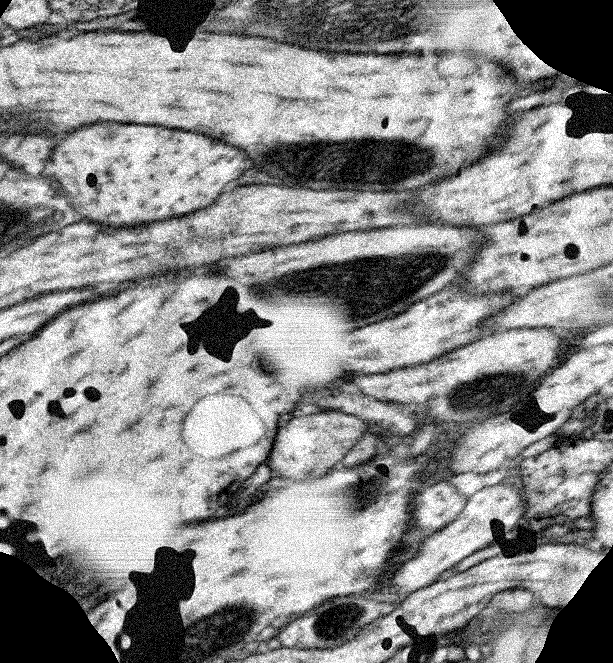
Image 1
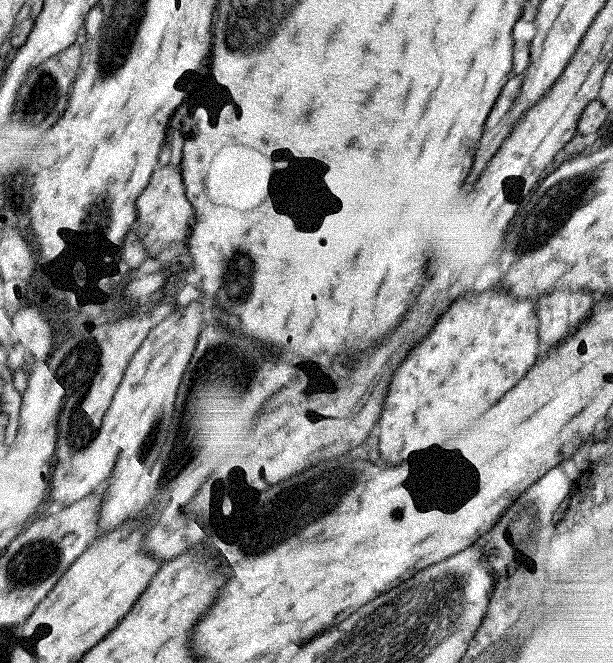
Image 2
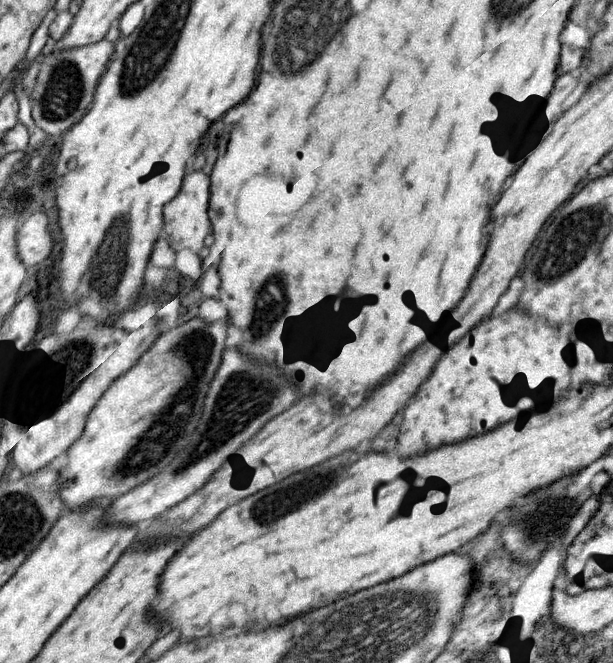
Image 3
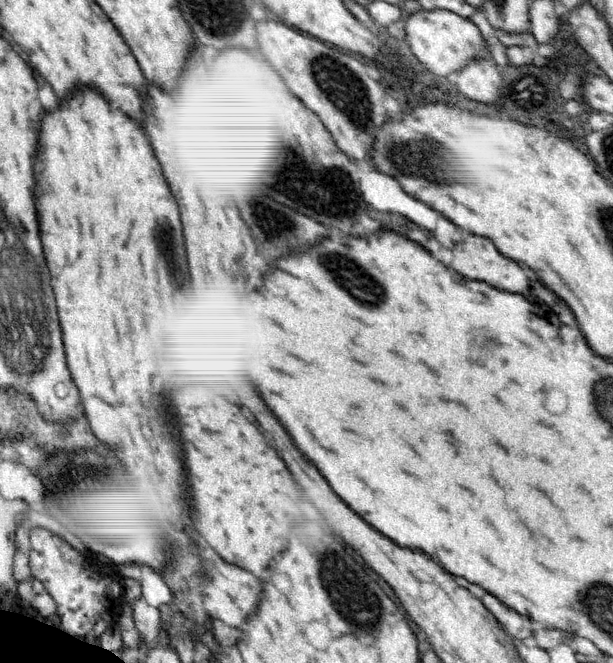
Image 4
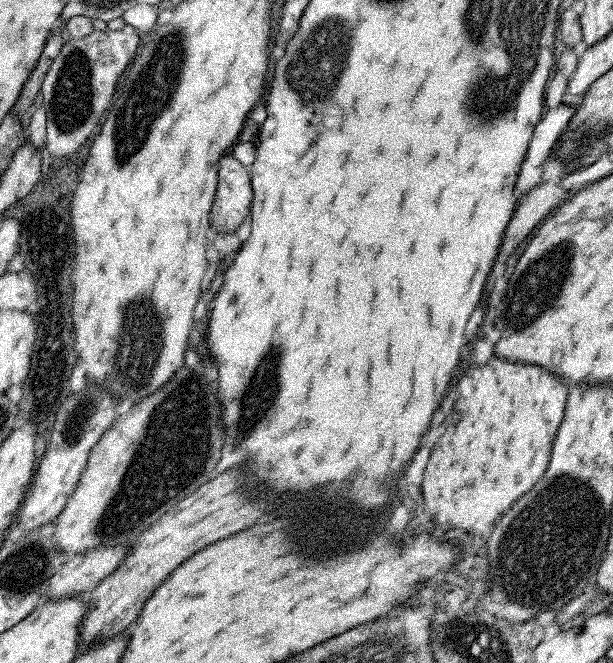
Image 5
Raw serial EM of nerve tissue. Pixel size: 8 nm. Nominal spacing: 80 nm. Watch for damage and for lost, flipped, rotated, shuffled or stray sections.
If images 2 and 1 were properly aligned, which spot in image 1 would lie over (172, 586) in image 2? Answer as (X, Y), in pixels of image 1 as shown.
(508, 201)

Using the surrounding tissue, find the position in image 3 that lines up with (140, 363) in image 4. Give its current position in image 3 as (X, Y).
(382, 509)

